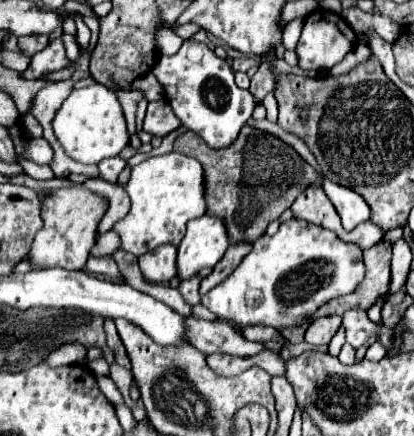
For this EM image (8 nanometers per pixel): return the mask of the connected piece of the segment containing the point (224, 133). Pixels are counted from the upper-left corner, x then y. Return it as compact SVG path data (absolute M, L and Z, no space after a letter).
M186 40L174 56L160 56L158 64L152 68L152 74L164 86L166 98L182 126L202 136L210 148L230 146L256 108L254 96L234 84L230 64L218 58L202 42Z

